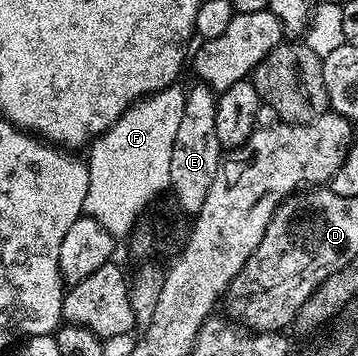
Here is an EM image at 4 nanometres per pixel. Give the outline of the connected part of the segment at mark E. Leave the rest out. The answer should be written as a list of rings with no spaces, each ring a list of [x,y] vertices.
[[[203,83],[194,85],[186,91],[185,115],[177,128],[170,164],[171,192],[174,192],[178,204],[191,216],[196,215],[203,206],[223,159],[223,149],[217,139],[216,93]]]

